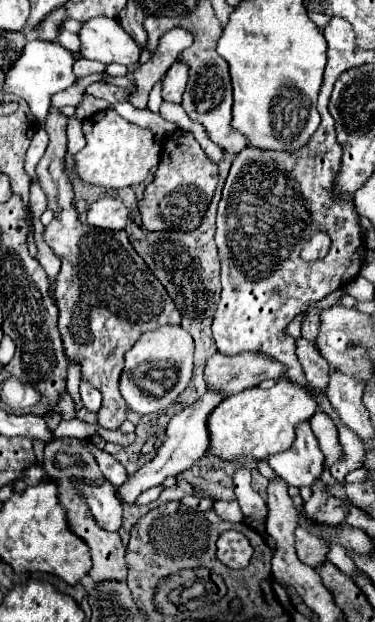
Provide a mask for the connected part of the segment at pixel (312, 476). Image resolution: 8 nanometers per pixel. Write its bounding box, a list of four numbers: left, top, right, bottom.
[269,422,325,486]

